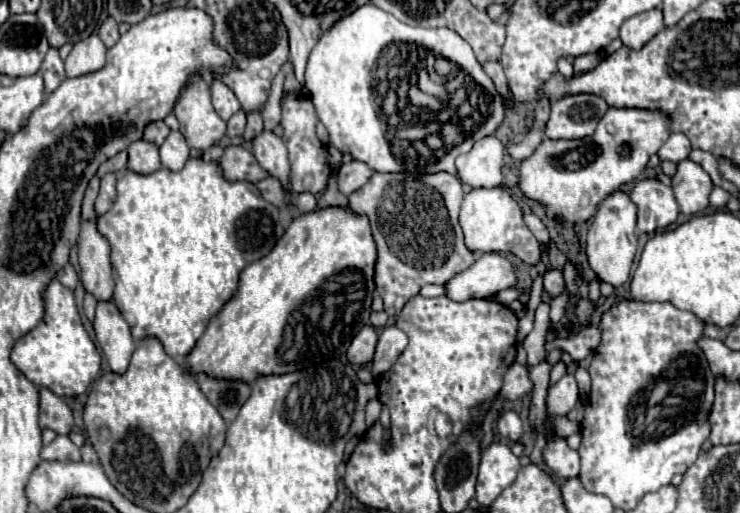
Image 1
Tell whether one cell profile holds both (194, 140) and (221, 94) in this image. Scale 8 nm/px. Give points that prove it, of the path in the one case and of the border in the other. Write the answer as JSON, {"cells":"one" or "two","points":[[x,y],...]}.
{"cells":"two","points":[[210,82],[209,89],[212,106],[218,113],[218,116],[226,121]]}

